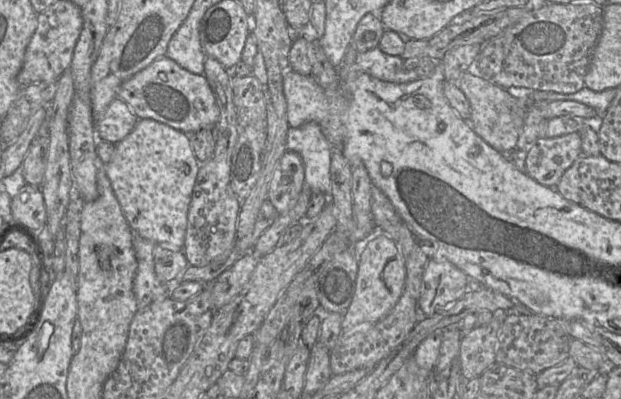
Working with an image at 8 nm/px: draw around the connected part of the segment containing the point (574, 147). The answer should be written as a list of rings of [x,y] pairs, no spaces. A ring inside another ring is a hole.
[[[578,132],[555,138],[541,137],[527,151],[524,172],[540,185],[555,188],[564,172],[581,154],[581,136]]]

